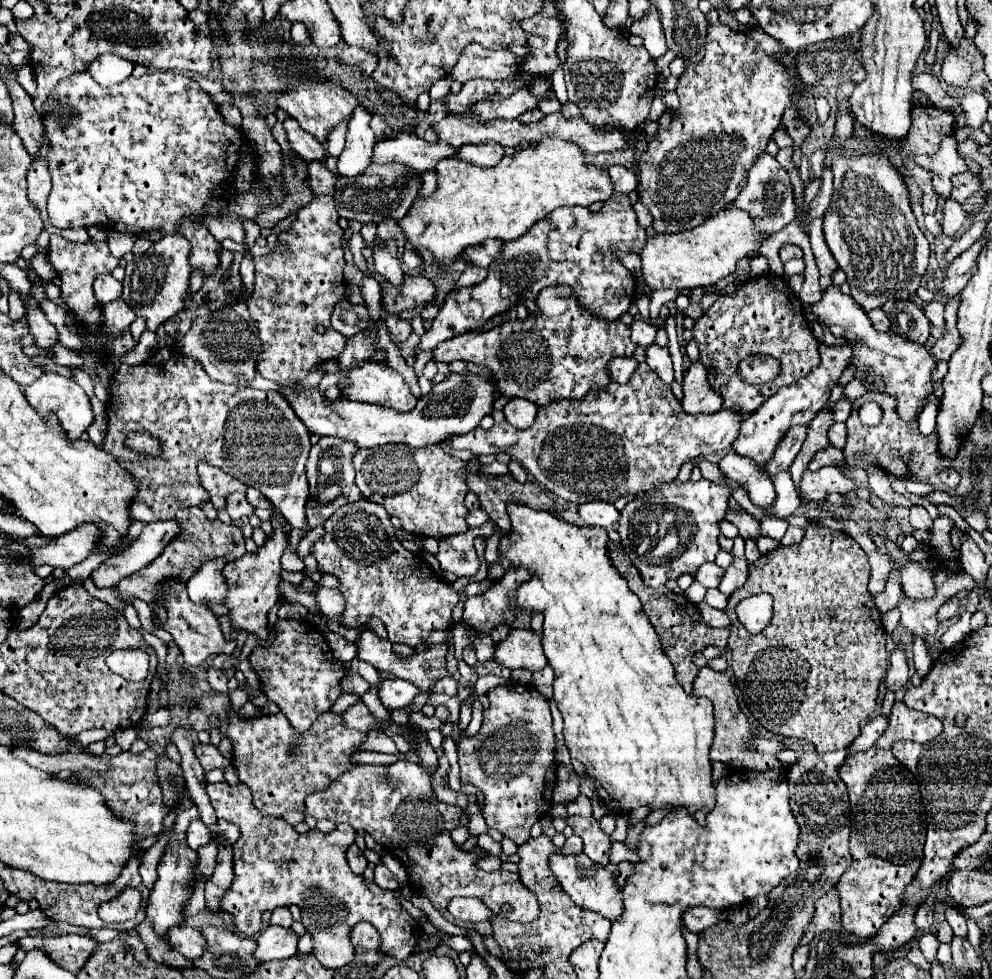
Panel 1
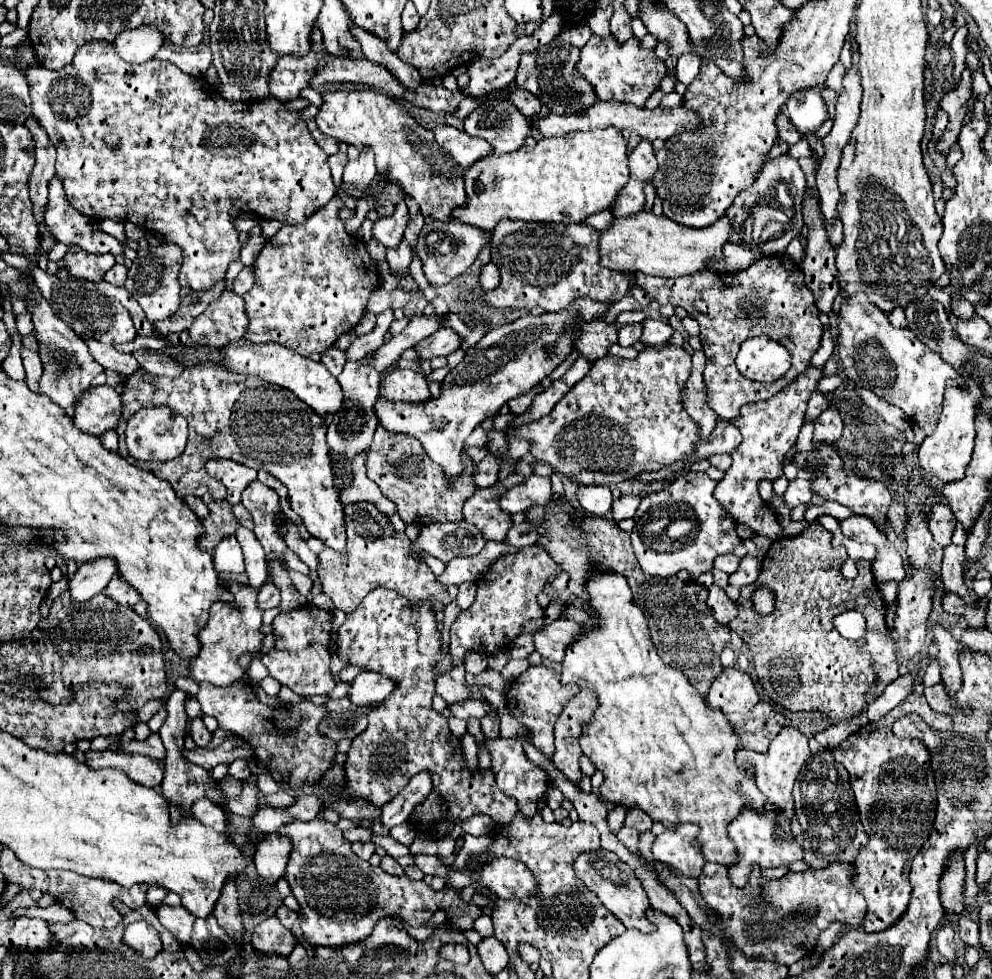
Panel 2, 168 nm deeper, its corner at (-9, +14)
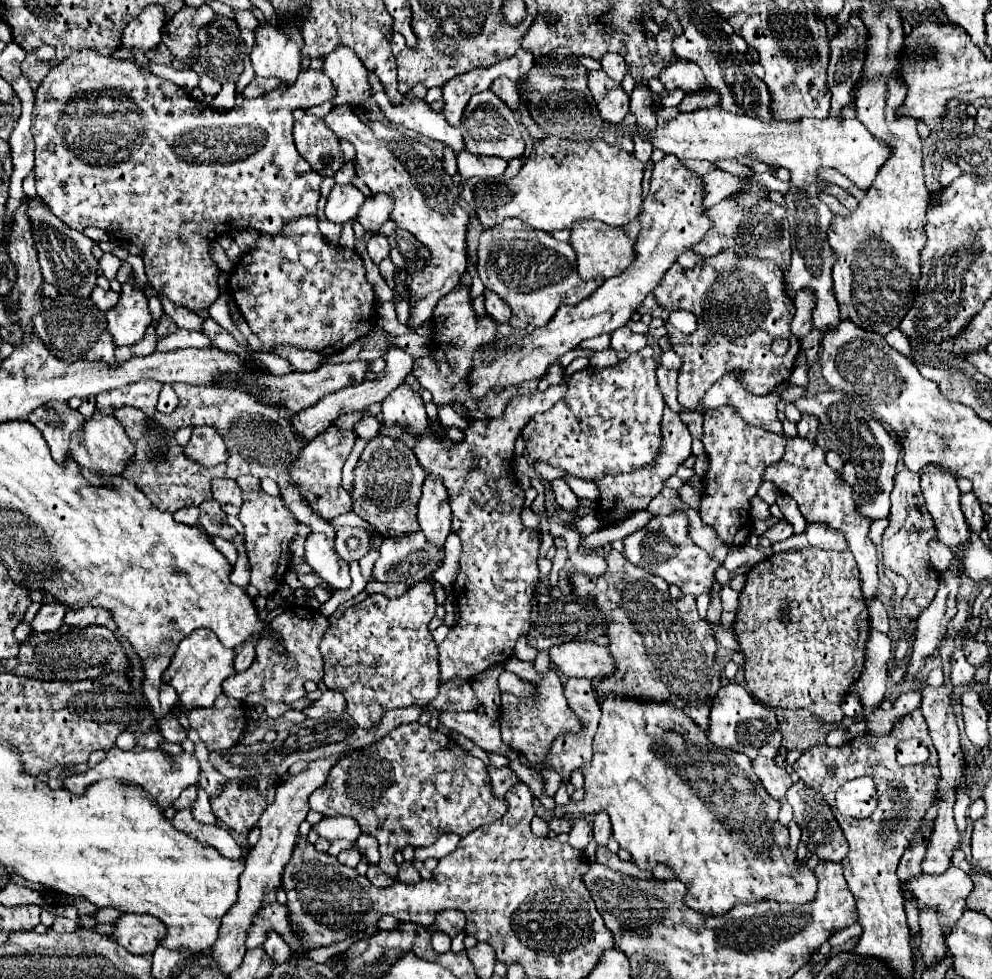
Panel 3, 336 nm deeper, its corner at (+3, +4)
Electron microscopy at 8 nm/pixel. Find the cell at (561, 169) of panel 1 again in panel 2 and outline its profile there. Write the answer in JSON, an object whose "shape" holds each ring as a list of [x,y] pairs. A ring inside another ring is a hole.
{"shape":[[[616,128],[594,132],[568,132],[564,136],[542,138],[536,146],[522,146],[510,154],[490,154],[468,168],[464,176],[470,204],[454,210],[452,218],[494,230],[502,218],[526,222],[584,222],[588,216],[612,210],[618,192],[630,178],[628,148]]]}

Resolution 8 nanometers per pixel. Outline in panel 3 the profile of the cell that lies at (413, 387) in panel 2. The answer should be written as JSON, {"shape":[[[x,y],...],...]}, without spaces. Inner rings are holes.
{"shape":[[[576,358],[564,368],[562,382],[546,392],[514,396],[500,418],[476,420],[466,430],[466,440],[456,442],[452,450],[444,450],[430,434],[428,416],[422,398],[408,384],[398,386],[382,400],[382,420],[386,426],[404,426],[408,432],[422,434],[414,454],[424,470],[444,478],[450,496],[452,514],[462,522],[458,536],[462,540],[460,572],[454,582],[454,596],[460,610],[458,624],[438,644],[440,682],[450,678],[466,678],[484,672],[490,666],[504,664],[514,654],[516,642],[530,628],[530,608],[538,584],[538,532],[528,530],[520,522],[524,492],[512,470],[514,442],[528,420],[538,412],[548,412],[564,394],[566,380],[586,368],[588,358]]]}

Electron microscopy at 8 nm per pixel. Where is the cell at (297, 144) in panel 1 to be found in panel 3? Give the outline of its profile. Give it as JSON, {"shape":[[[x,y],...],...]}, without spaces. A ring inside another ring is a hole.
{"shape":[[[306,114],[302,120],[294,122],[294,142],[298,152],[312,164],[312,168],[320,176],[332,176],[342,168],[342,152],[338,138],[326,124],[312,114]],[[324,156],[332,156],[332,170],[330,164],[324,162]]]}

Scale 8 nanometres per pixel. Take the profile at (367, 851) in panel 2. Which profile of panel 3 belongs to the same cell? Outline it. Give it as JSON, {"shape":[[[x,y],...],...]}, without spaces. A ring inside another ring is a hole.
{"shape":[[[356,848],[344,850],[344,852],[338,854],[338,860],[340,860],[344,866],[348,866],[348,868],[356,868],[356,864],[360,862],[360,852],[358,852]]]}

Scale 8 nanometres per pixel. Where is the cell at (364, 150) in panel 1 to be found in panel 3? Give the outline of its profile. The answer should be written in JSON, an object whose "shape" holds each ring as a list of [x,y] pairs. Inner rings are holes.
{"shape":[[[336,184],[328,196],[326,218],[336,224],[344,224],[350,218],[356,218],[366,196],[352,184]]]}

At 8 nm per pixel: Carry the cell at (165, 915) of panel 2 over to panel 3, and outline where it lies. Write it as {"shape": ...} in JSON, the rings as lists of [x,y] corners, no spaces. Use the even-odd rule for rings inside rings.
{"shape":[[[142,914],[122,916],[114,930],[116,942],[132,954],[152,954],[158,946],[158,940],[162,940],[164,934],[166,928],[162,928],[160,920]]]}

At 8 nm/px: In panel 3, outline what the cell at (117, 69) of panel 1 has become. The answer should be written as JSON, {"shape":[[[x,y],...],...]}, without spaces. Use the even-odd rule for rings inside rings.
{"shape":[[[152,4],[150,8],[144,8],[144,12],[124,28],[122,48],[130,52],[132,50],[150,52],[162,42],[162,28],[164,28],[162,6]]]}

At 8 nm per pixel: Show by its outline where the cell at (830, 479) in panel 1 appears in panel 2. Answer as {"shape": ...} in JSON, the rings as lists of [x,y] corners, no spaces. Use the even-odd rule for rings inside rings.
{"shape":[[[800,470],[796,480],[790,482],[786,494],[784,494],[784,504],[788,510],[800,506],[800,504],[808,504],[812,500],[810,494],[810,474],[806,474],[806,470]]]}

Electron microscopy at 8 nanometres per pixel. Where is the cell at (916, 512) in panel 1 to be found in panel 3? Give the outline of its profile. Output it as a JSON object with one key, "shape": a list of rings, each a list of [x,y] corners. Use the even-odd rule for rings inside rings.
{"shape":[[[938,538],[930,540],[930,562],[938,572],[944,572],[952,560],[950,548],[946,548]]]}

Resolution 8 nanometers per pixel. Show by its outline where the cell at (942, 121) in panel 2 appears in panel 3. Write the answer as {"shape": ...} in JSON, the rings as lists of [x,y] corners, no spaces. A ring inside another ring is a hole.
{"shape":[[[942,158],[942,168],[940,168],[940,184],[942,184],[942,188],[946,188],[958,176],[960,176],[960,168],[954,162],[950,162],[948,158]]]}

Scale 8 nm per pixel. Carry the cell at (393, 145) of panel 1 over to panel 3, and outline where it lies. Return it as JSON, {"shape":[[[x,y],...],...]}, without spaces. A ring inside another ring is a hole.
{"shape":[[[460,152],[458,154],[458,174],[468,180],[472,176],[478,178],[496,178],[506,170],[508,162],[502,158],[494,156],[480,156],[480,154],[470,154],[470,152]]]}

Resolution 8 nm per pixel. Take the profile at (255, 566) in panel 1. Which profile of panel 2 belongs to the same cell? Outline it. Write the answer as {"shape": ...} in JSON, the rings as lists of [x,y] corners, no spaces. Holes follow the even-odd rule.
{"shape":[[[228,582],[226,586],[234,594],[234,606],[220,604],[220,602],[212,604],[210,620],[198,632],[200,652],[198,652],[196,658],[190,660],[190,666],[188,666],[190,678],[194,678],[196,682],[208,680],[208,682],[212,682],[214,686],[220,686],[220,688],[232,686],[234,682],[244,678],[246,668],[242,668],[238,664],[238,658],[242,654],[254,654],[262,646],[262,638],[264,638],[264,634],[260,632],[262,614],[264,612],[256,608],[256,594],[258,594],[258,590],[254,590],[252,586],[234,584],[234,582]]]}

